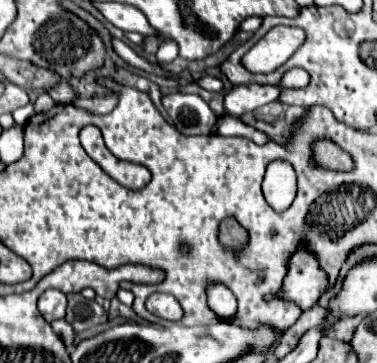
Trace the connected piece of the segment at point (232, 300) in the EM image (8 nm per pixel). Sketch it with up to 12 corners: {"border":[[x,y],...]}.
{"border":[[220,282],[206,286],[208,308],[222,320],[236,314],[236,296]]}

